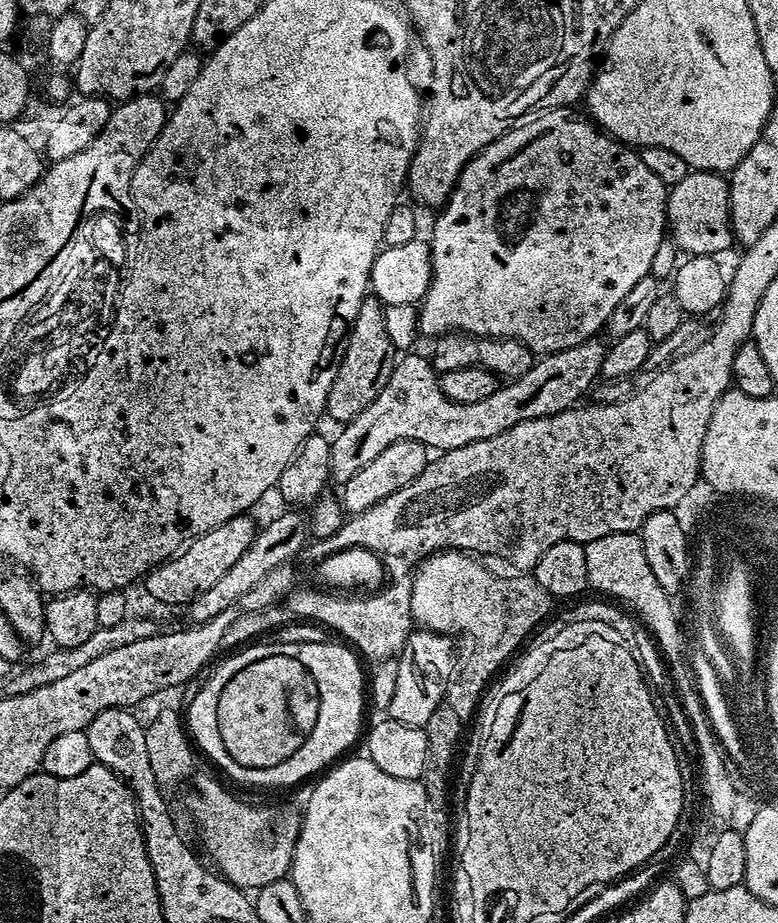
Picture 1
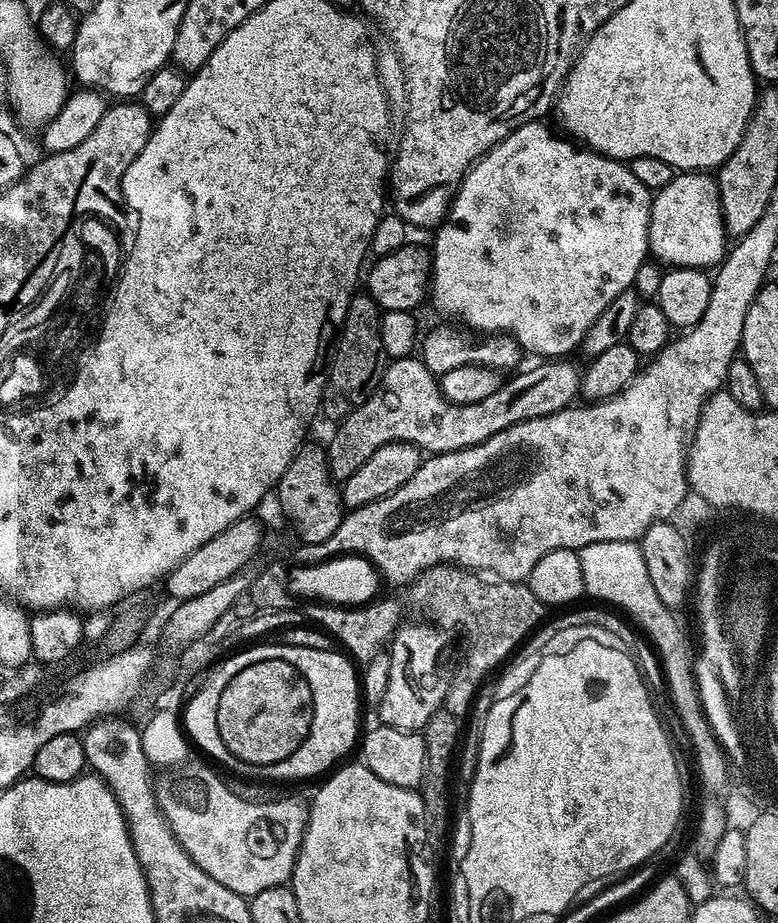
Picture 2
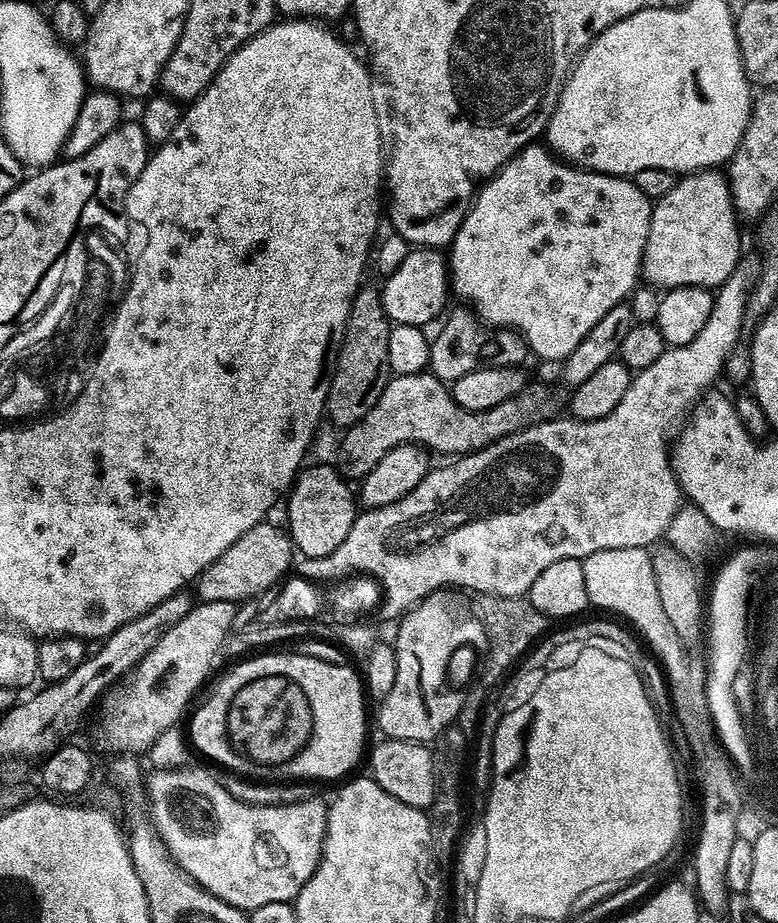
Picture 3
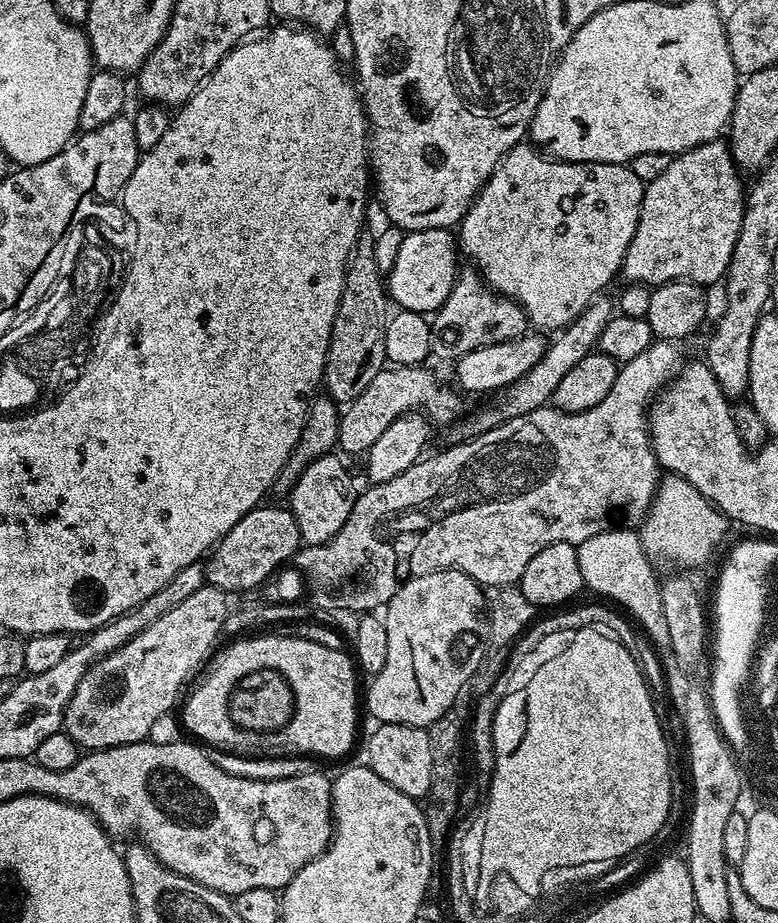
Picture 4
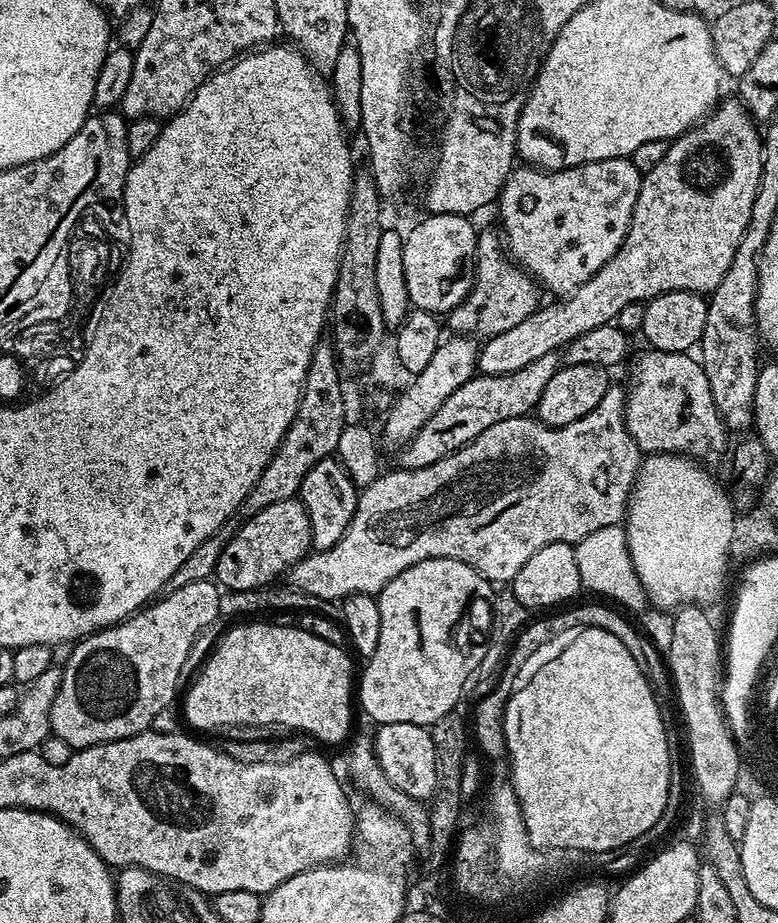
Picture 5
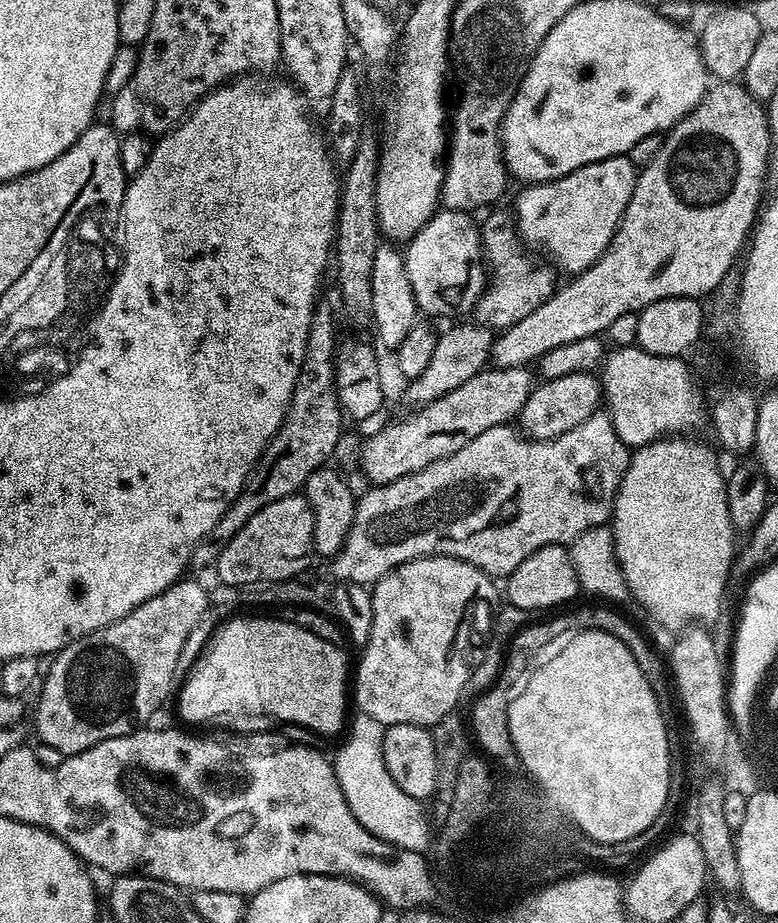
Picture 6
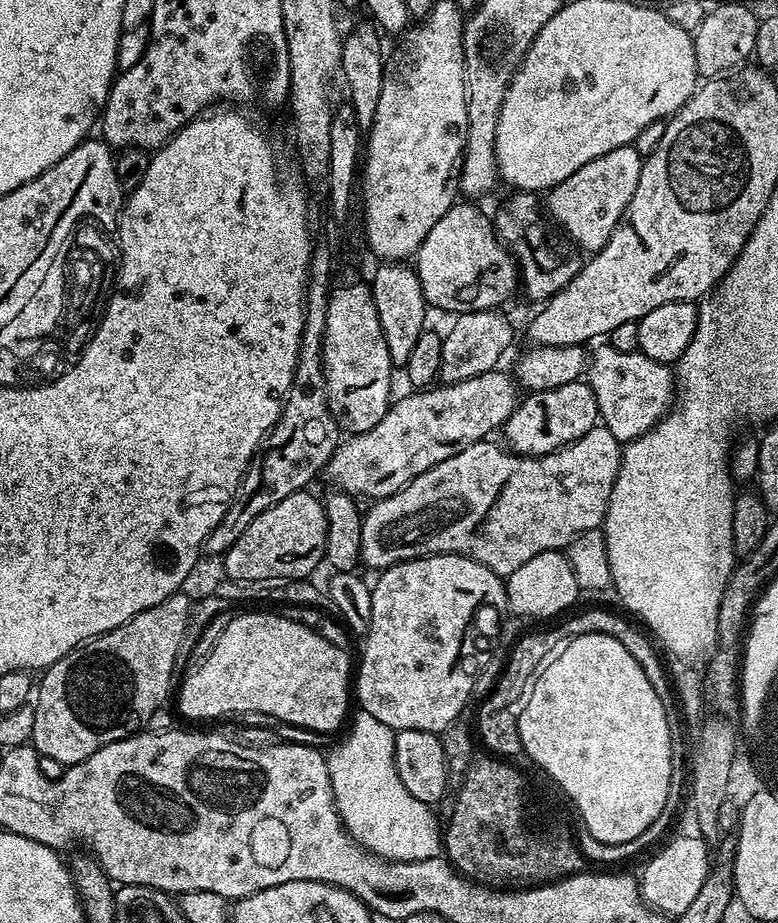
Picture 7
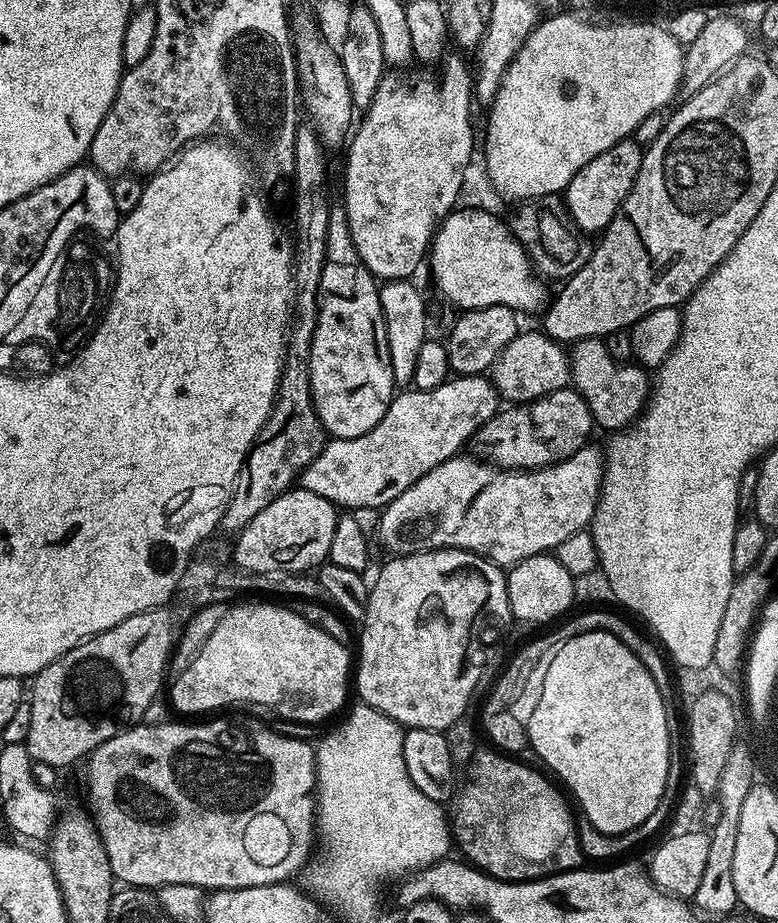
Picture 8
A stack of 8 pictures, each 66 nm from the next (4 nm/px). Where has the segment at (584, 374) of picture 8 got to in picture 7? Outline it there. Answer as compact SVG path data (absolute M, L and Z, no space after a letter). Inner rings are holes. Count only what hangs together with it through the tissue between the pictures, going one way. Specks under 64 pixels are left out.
M607 342L597 343L596 346L596 349L591 349L587 361L586 382L592 387L598 402L599 423L610 430L616 440L636 440L643 432L648 432L673 403L673 369L667 364L654 362L654 358L646 358L646 354L639 350L614 350Z

